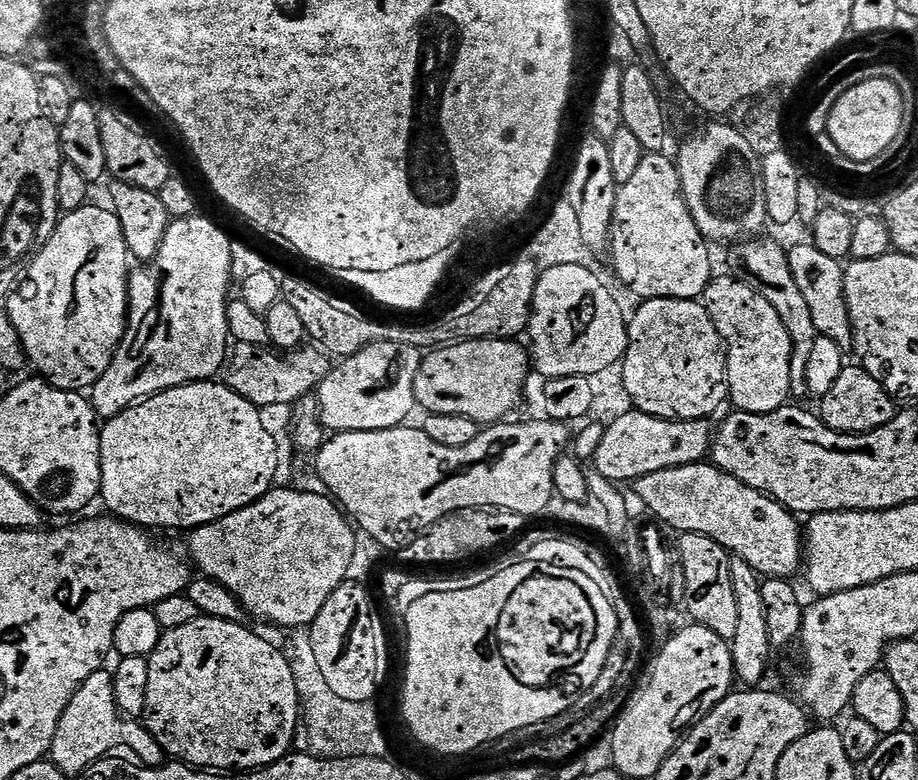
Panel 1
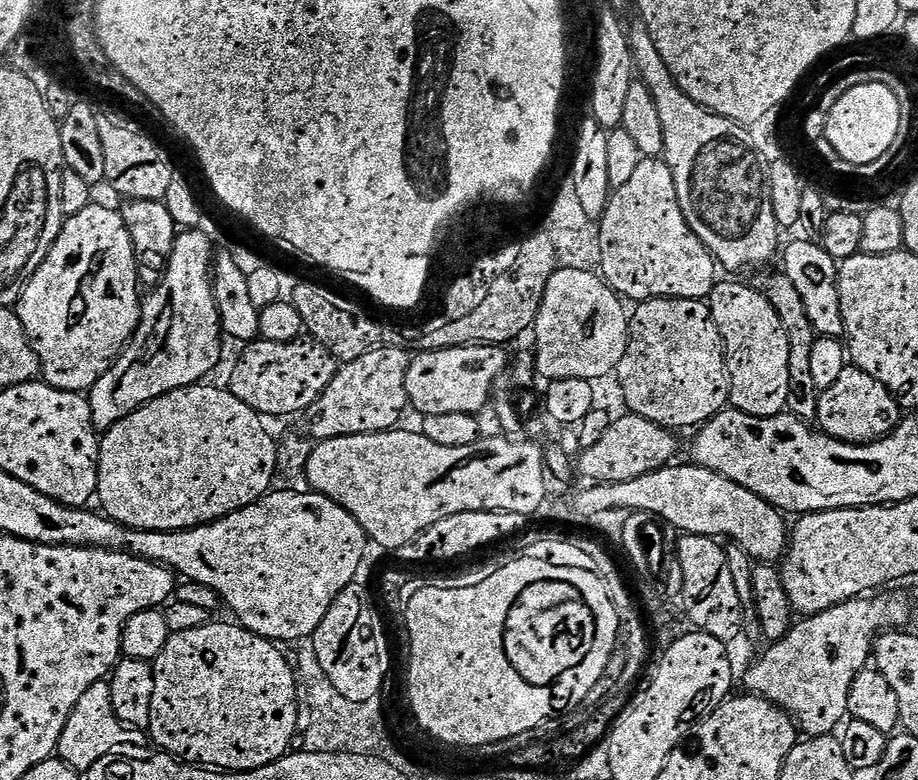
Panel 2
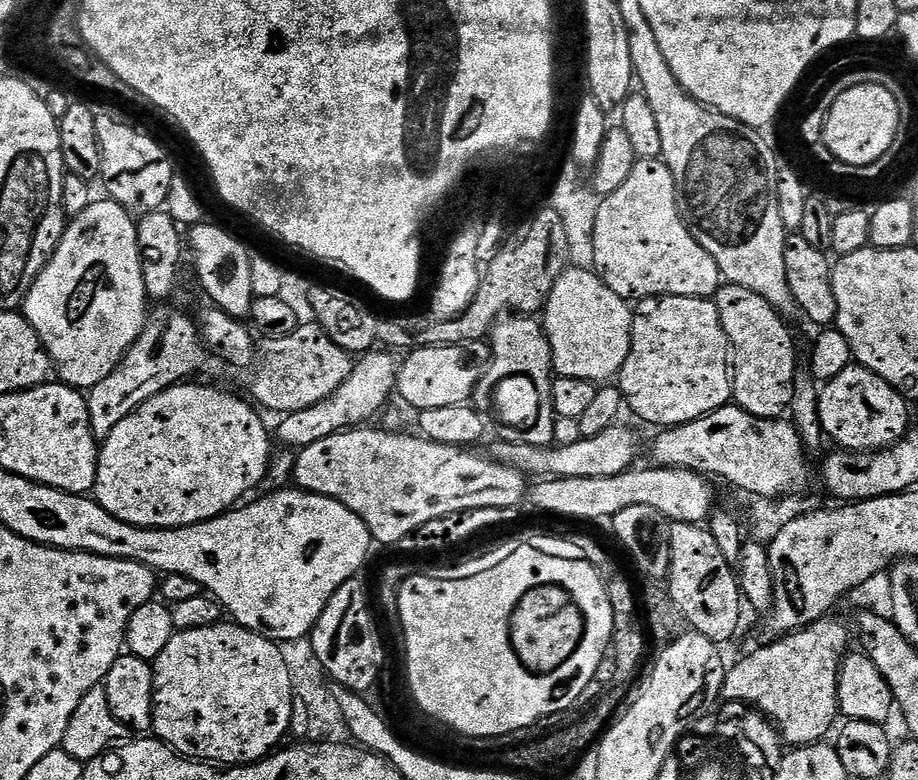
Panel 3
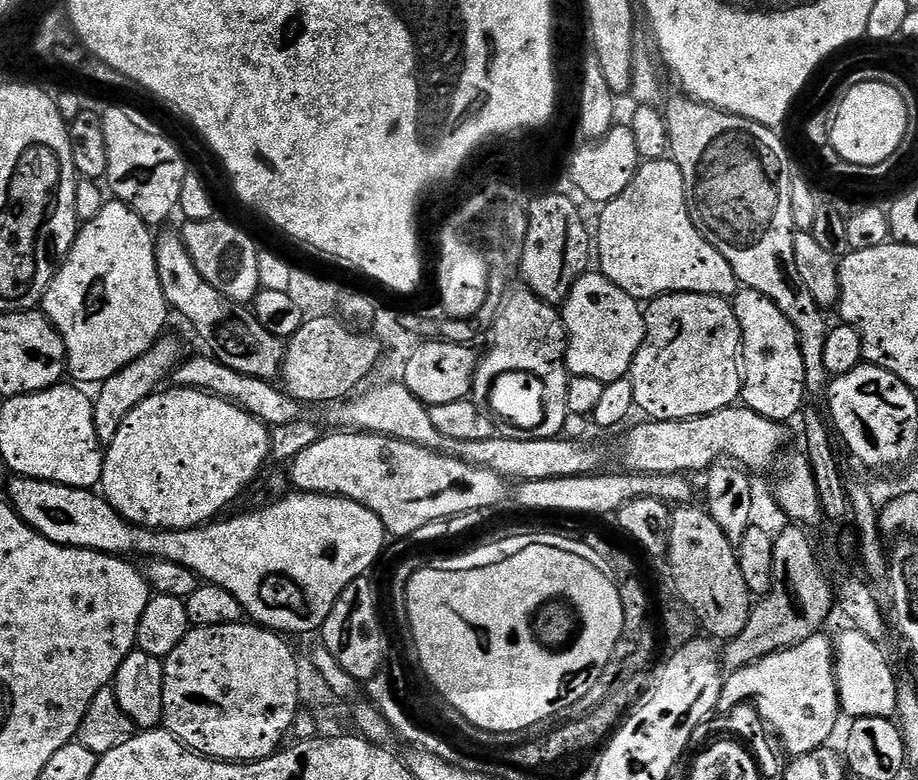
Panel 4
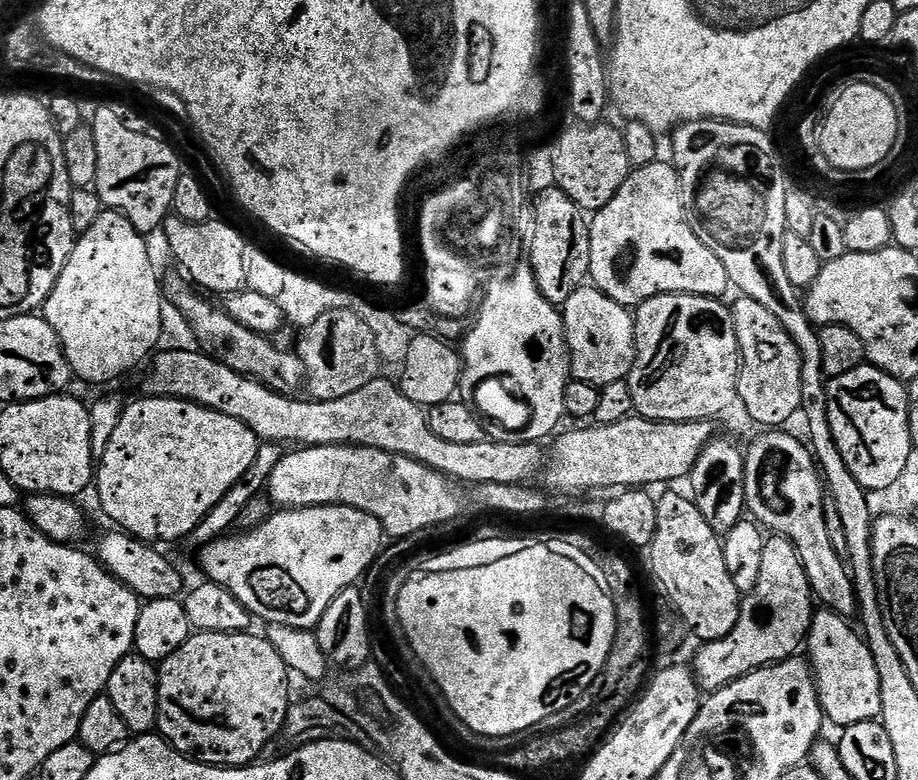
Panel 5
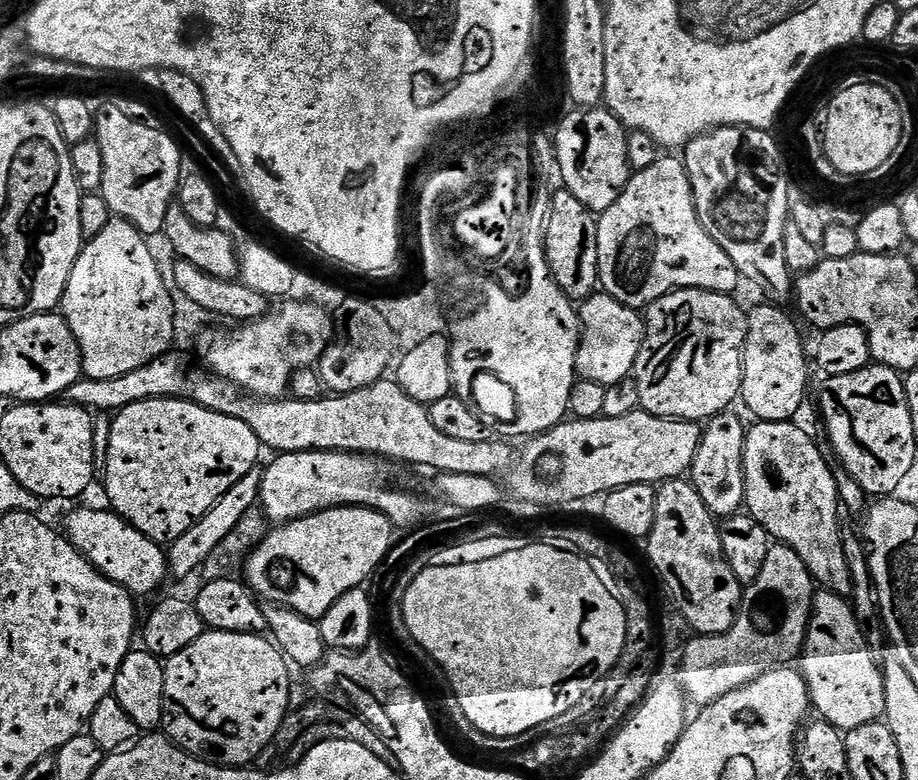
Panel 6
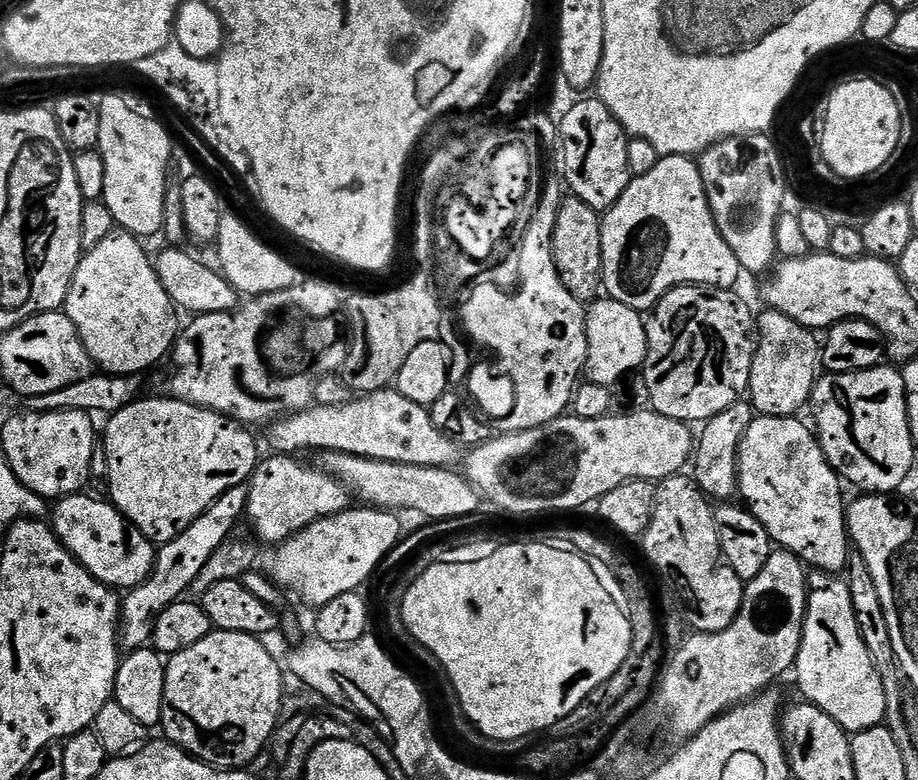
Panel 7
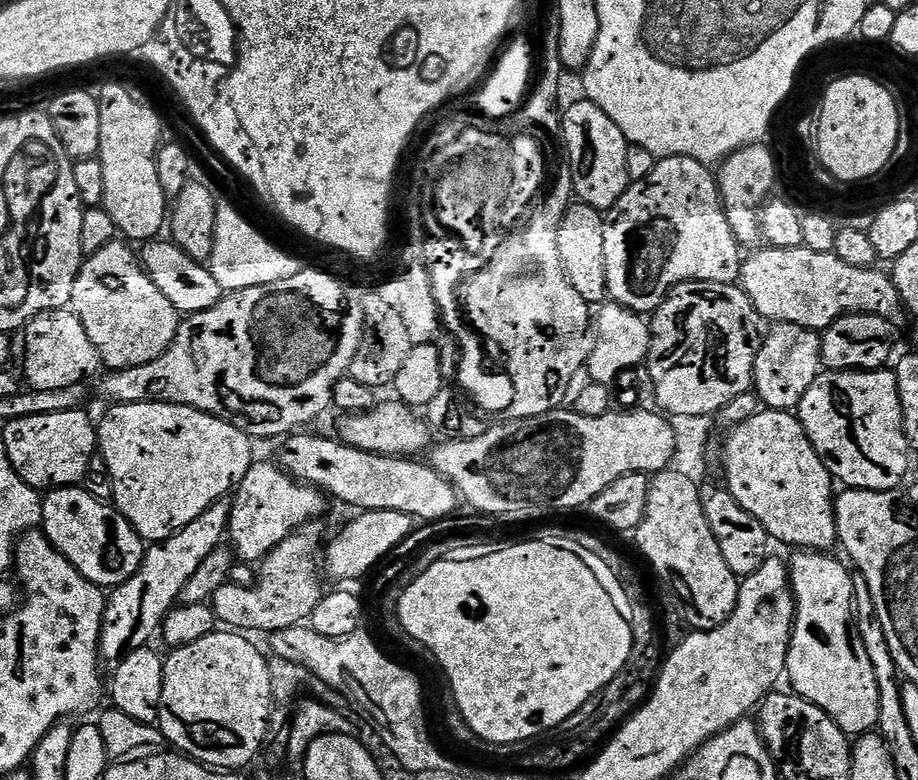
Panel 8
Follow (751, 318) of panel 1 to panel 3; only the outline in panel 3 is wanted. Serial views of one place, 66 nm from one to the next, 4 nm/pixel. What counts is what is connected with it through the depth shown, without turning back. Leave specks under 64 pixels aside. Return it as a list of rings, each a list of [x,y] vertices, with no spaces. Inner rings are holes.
[[[725,283],[714,299],[734,353],[732,394],[735,407],[755,416],[783,417],[789,411],[798,369],[796,344],[792,341],[791,330],[784,325],[785,317],[766,298],[744,286]]]

